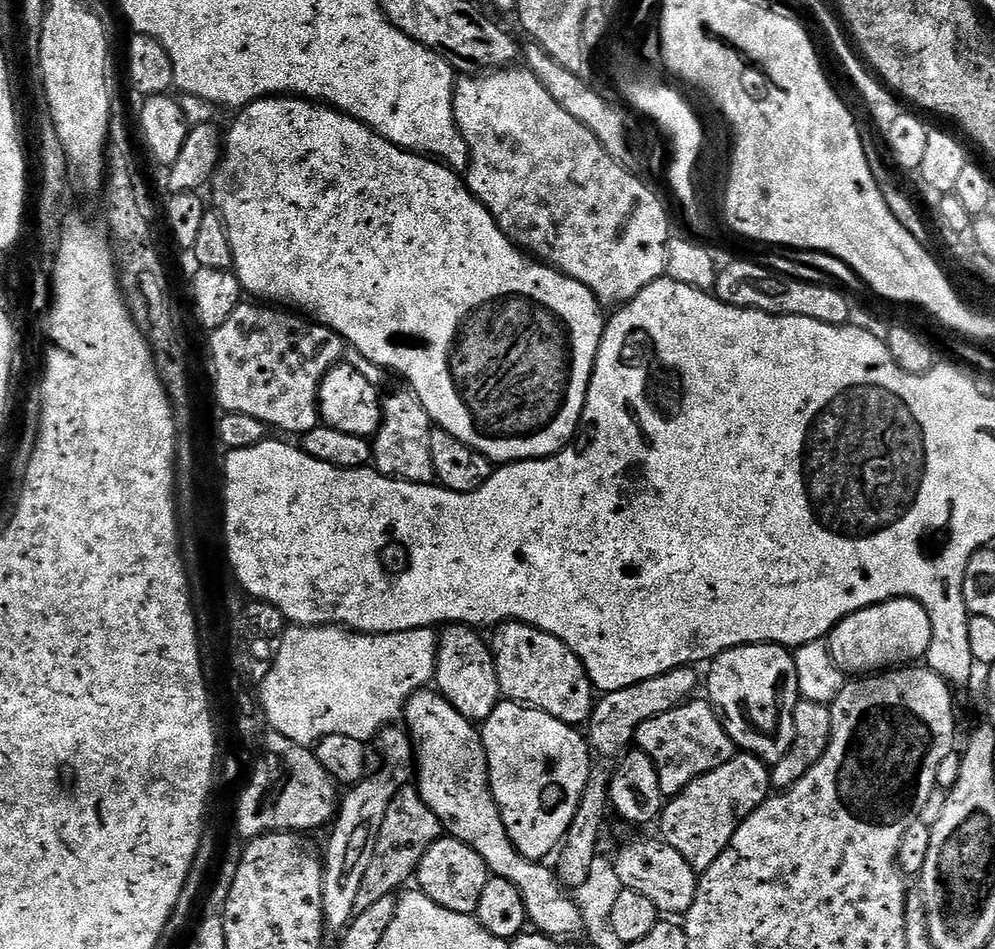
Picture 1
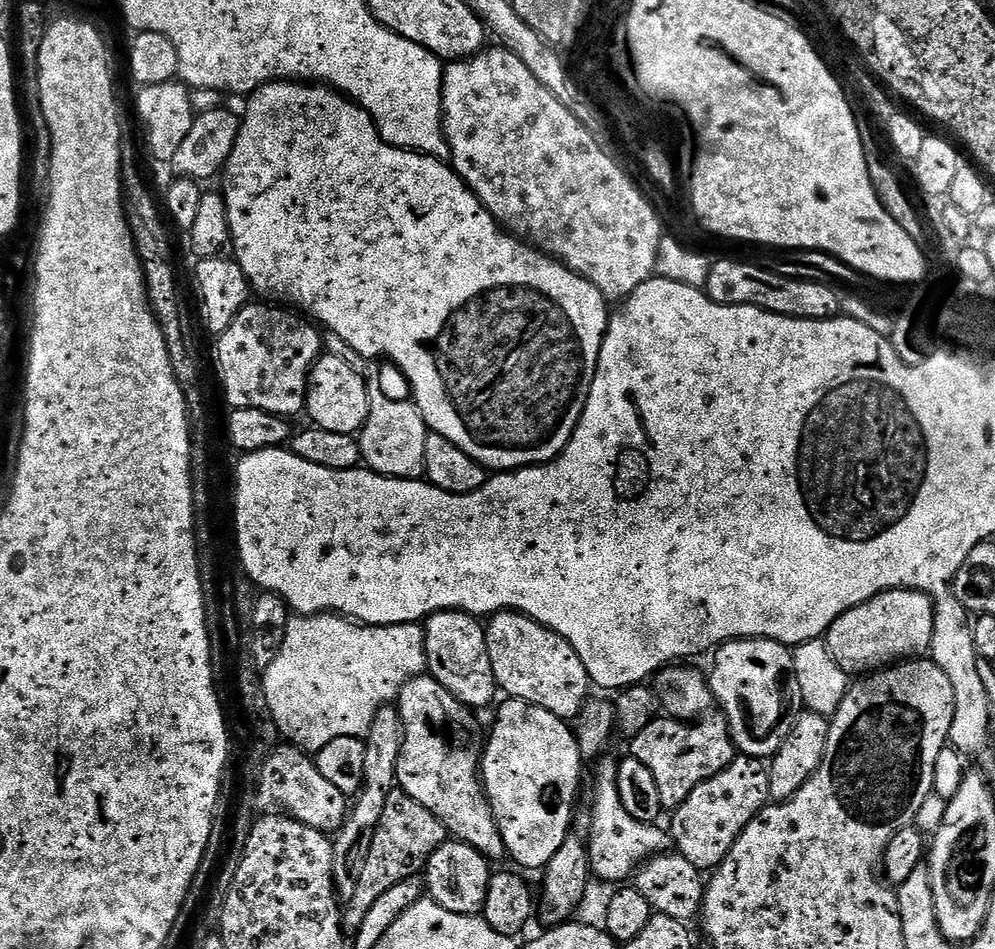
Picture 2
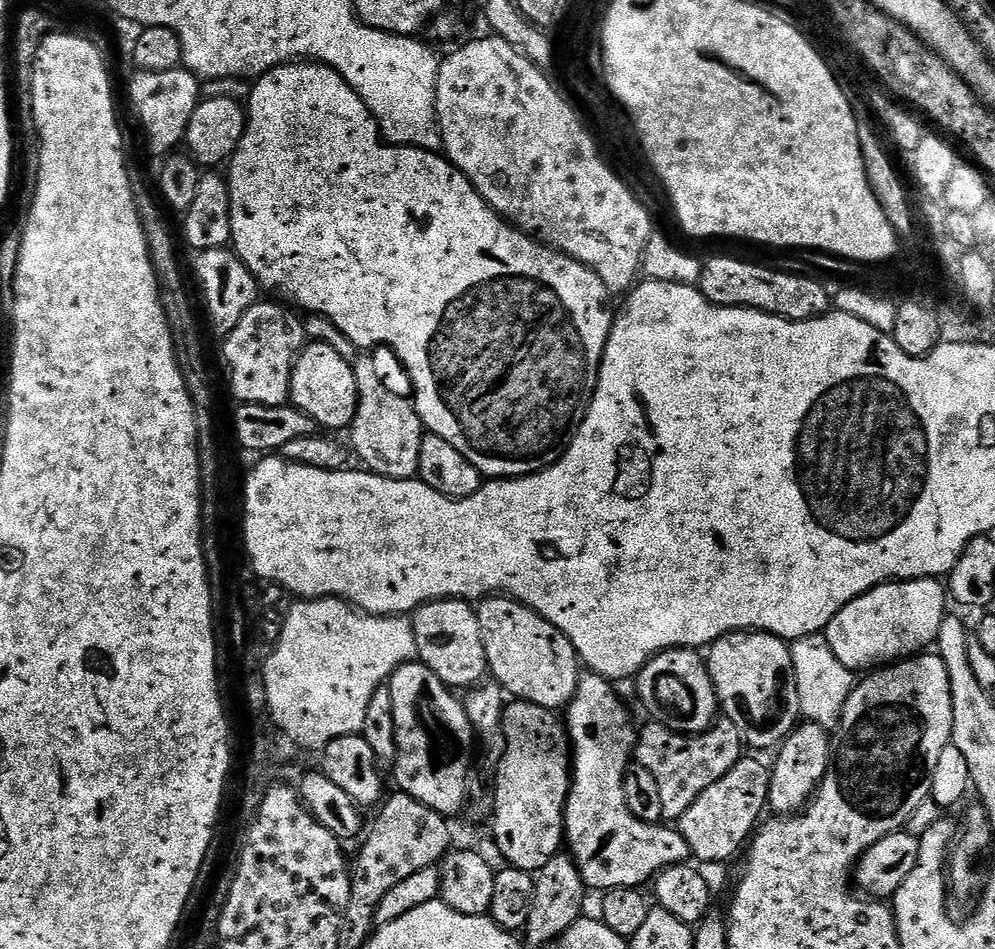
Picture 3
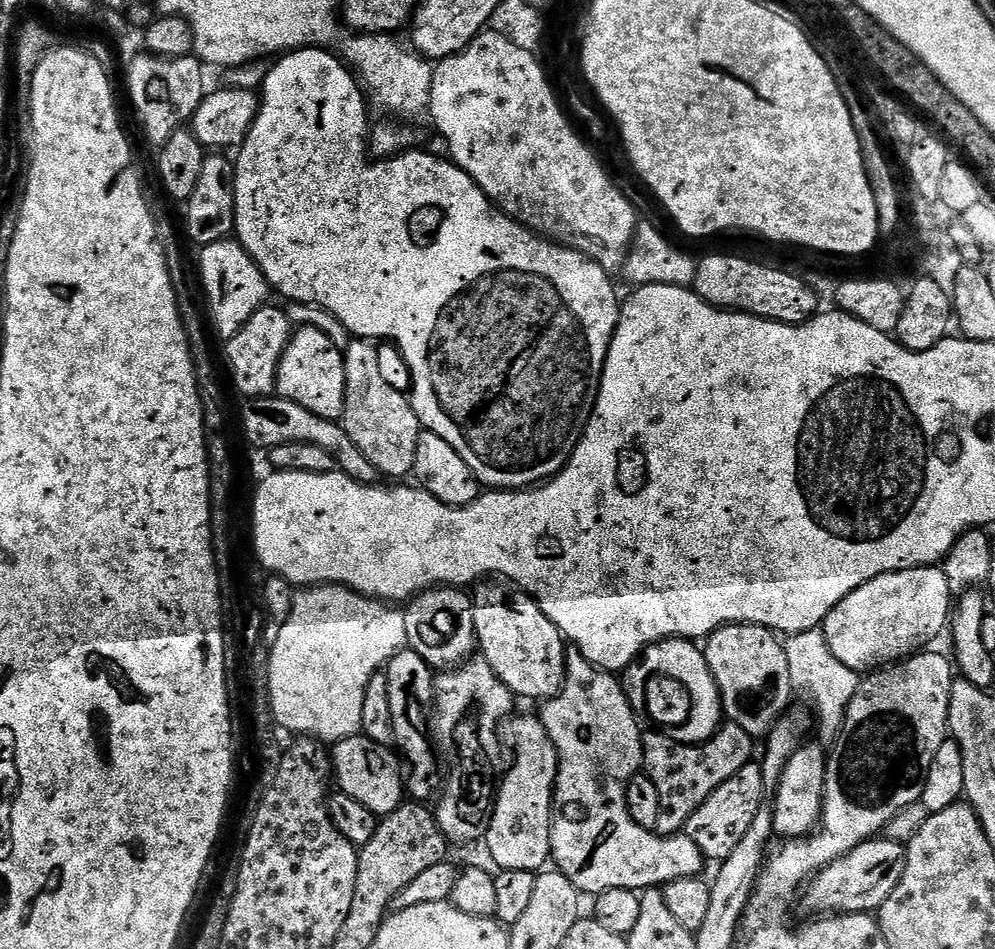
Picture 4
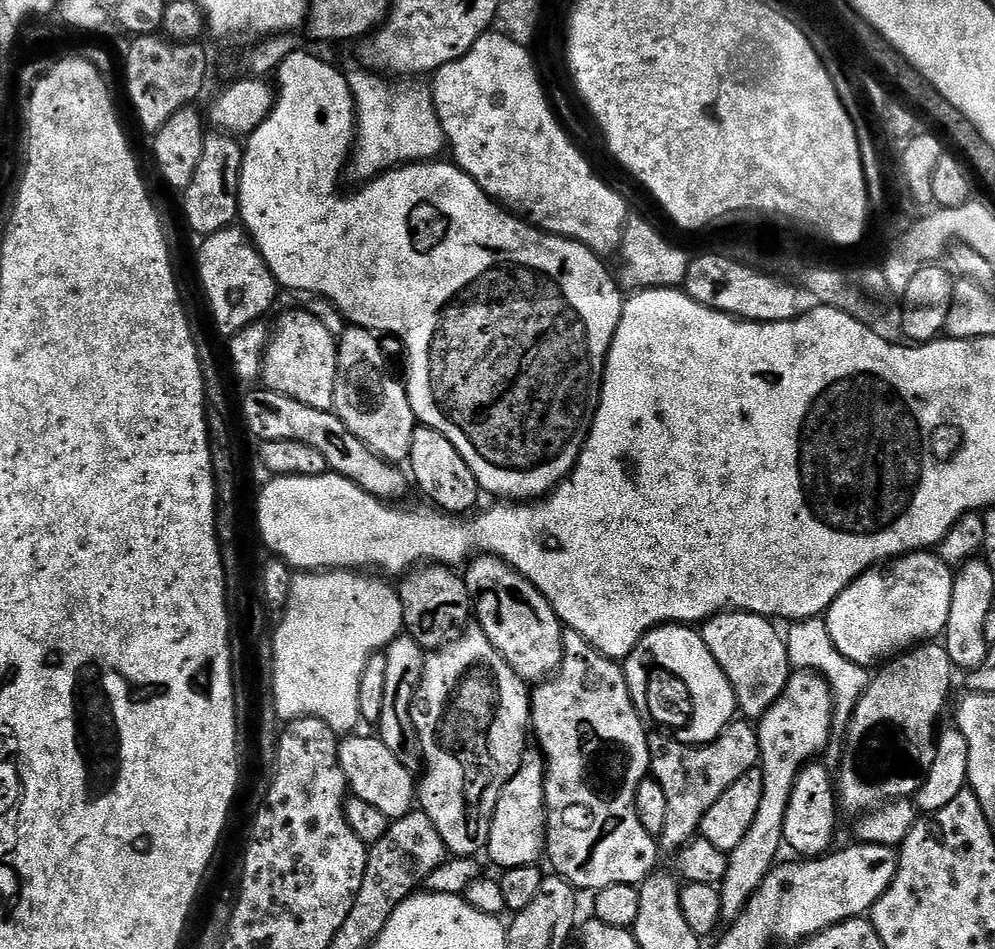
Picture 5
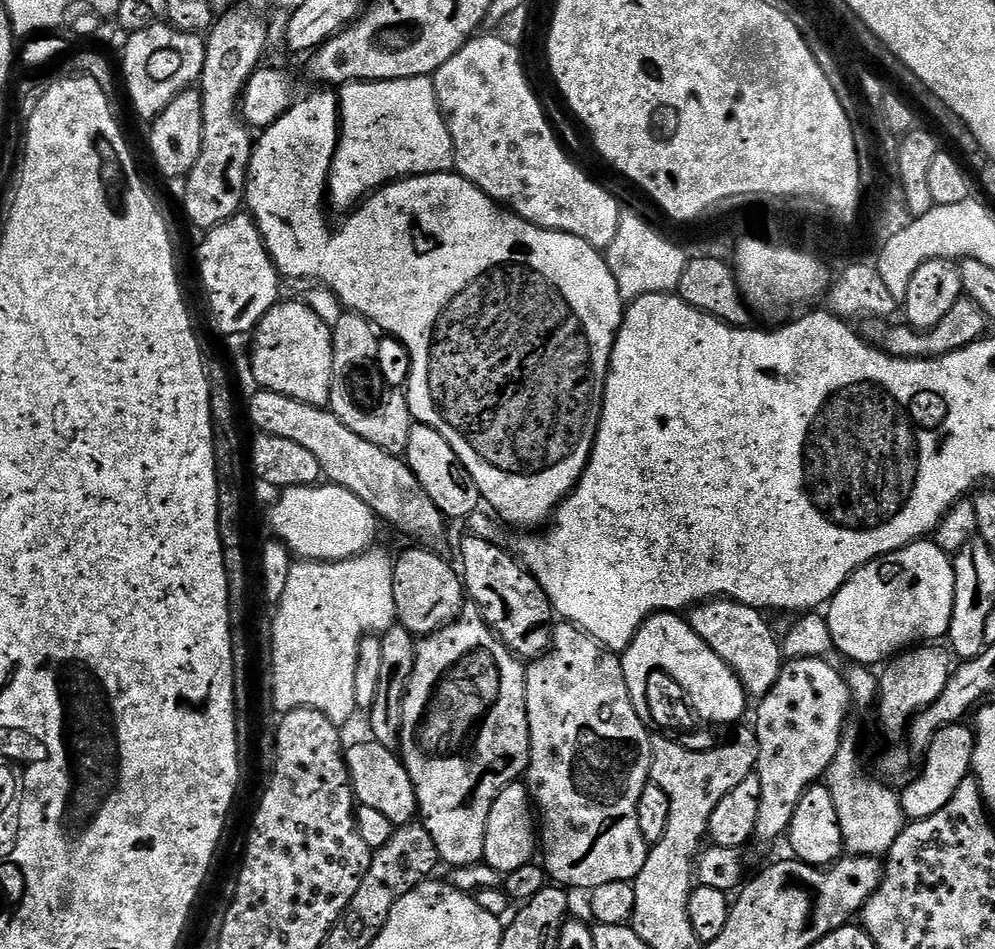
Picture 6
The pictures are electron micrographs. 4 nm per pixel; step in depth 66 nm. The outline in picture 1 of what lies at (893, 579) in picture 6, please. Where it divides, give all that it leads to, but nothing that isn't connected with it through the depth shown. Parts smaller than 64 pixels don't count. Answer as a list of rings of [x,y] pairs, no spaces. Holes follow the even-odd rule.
[[[887,600],[837,622],[826,643],[838,670],[852,678],[908,666],[923,661],[932,646],[930,614],[913,600]]]

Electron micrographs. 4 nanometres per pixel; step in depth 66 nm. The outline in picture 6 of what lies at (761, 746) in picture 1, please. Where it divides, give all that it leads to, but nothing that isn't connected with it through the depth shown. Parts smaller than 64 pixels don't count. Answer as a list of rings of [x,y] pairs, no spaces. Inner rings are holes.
[[[713,598],[703,604],[695,605],[687,613],[688,625],[734,670],[734,674],[742,682],[749,697],[762,698],[778,682],[778,674],[786,660],[782,655],[781,641],[772,633],[768,620],[759,608],[751,608],[736,600]]]

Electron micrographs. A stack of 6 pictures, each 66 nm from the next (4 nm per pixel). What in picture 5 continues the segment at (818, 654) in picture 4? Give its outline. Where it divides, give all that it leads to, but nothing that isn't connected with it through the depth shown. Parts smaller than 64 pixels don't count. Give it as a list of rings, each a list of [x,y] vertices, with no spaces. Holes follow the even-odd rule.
[[[823,617],[795,621],[789,625],[789,628],[789,632],[786,632],[784,636],[789,665],[797,671],[819,673],[827,681],[832,691],[831,736],[822,753],[822,763],[827,766],[829,771],[834,772],[840,767],[841,756],[844,753],[845,734],[848,732],[850,718],[853,716],[853,711],[857,708],[862,694],[868,688],[870,674],[863,665],[850,662],[834,646],[833,639],[830,638],[827,621]]]

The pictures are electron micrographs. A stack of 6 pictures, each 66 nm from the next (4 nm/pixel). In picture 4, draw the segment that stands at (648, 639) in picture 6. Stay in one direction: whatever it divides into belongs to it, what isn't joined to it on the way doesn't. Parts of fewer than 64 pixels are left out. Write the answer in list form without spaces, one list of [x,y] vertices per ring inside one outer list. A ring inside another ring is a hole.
[[[681,638],[679,640],[660,640],[656,644],[649,644],[644,649],[642,659],[633,664],[626,672],[628,700],[638,714],[647,713],[646,686],[648,676],[652,673],[660,673],[677,679],[683,686],[686,686],[692,699],[692,712],[689,720],[671,729],[672,737],[680,744],[702,744],[705,740],[709,740],[722,723],[724,704],[720,701],[718,682],[714,682],[714,674],[710,674],[710,666],[704,657],[703,647],[699,643]]]

